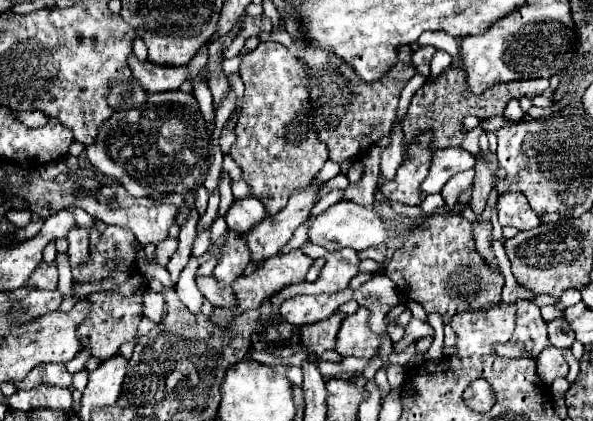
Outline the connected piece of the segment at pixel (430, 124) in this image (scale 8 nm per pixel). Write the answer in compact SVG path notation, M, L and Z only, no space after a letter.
M448 68L444 70L434 82L426 82L412 98L410 108L406 118L402 120L402 132L404 132L404 158L406 158L406 146L414 142L414 138L422 130L434 130L434 150L438 148L448 148L448 146L460 146L464 140L462 132L462 120L464 116L478 116L480 120L490 118L490 116L500 116L502 110L506 108L508 100L512 98L522 98L522 96L538 96L548 90L548 80L524 80L524 82L502 82L494 84L490 90L482 94L472 94L468 92L468 84L464 78L462 68Z

